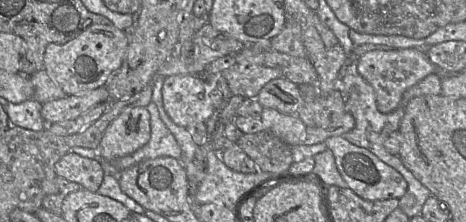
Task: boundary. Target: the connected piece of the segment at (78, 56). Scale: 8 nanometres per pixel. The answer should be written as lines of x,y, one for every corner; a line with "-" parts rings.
94,24
67,43
49,43
44,54
44,69
67,95
83,94
106,85
111,75
121,67
128,45
129,31
121,30
113,24

